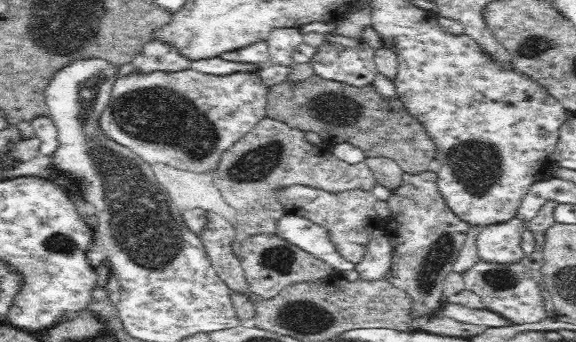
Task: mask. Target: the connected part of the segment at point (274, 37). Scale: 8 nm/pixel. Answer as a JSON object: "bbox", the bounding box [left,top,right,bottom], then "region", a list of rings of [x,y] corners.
{"bbox":[266,28,302,65],"region":[[[277,28],[269,33],[266,45],[272,62],[280,65],[294,64],[292,54],[301,44],[302,32],[298,28]]]}

